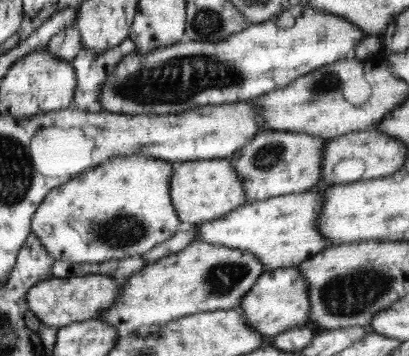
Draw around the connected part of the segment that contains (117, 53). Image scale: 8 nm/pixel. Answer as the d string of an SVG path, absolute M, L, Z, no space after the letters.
M129 39L122 45L100 54L89 48L80 49L72 62L78 77L78 86L75 88L75 98L71 104L80 110L88 111L88 106L98 101L107 73L116 68L123 56L132 52L135 52L135 45Z

